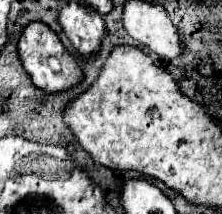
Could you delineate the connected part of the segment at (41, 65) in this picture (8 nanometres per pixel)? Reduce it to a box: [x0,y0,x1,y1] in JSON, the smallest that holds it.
[18,21,82,93]

